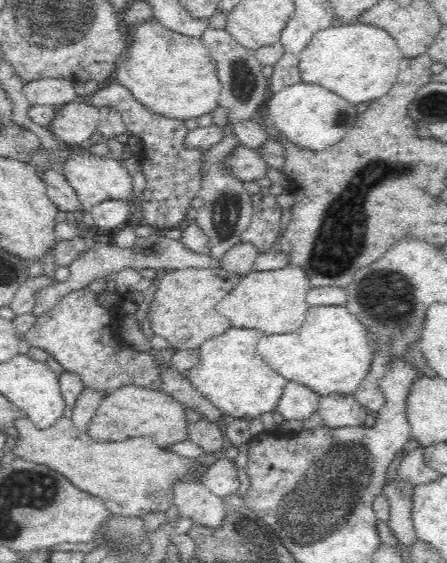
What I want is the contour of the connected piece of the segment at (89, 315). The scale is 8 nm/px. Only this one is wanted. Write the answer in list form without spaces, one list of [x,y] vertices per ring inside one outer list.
[[[83,287],[79,290],[71,291],[67,293],[64,297],[61,297],[56,303],[53,308],[50,308],[45,314],[36,317],[35,324],[22,336],[24,340],[29,344],[30,347],[40,348],[48,352],[55,360],[63,367],[63,370],[79,375],[83,386],[87,388],[91,388],[95,390],[102,398],[105,398],[107,395],[113,394],[115,390],[119,390],[122,386],[138,386],[143,387],[145,389],[152,389],[155,391],[161,391],[161,379],[160,379],[160,372],[162,371],[163,367],[167,365],[171,365],[172,362],[172,354],[175,352],[175,349],[171,346],[167,347],[166,349],[161,350],[145,350],[143,352],[136,351],[133,349],[124,339],[123,336],[118,336],[118,323],[119,318],[116,319],[114,323],[114,317],[109,316],[109,310],[105,309],[100,303],[97,302],[95,297],[95,293],[89,289],[89,287]]]

